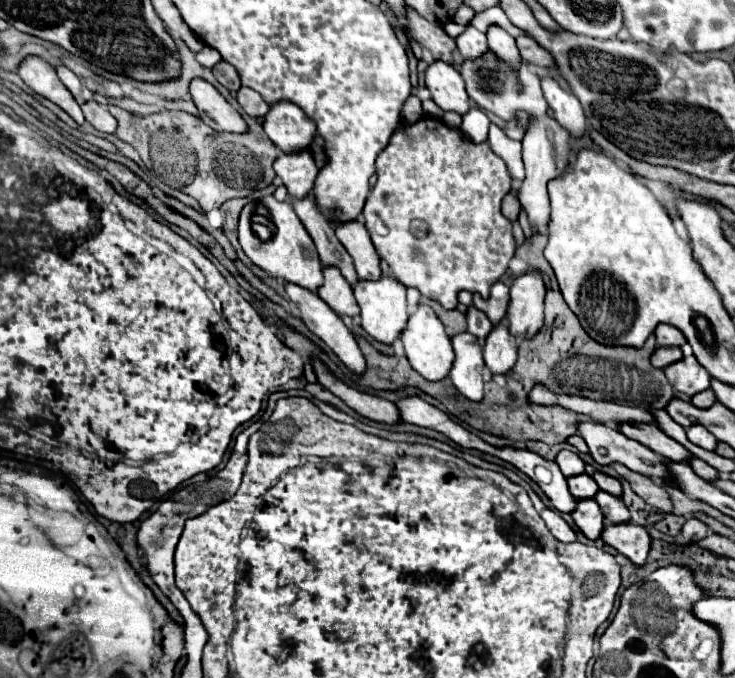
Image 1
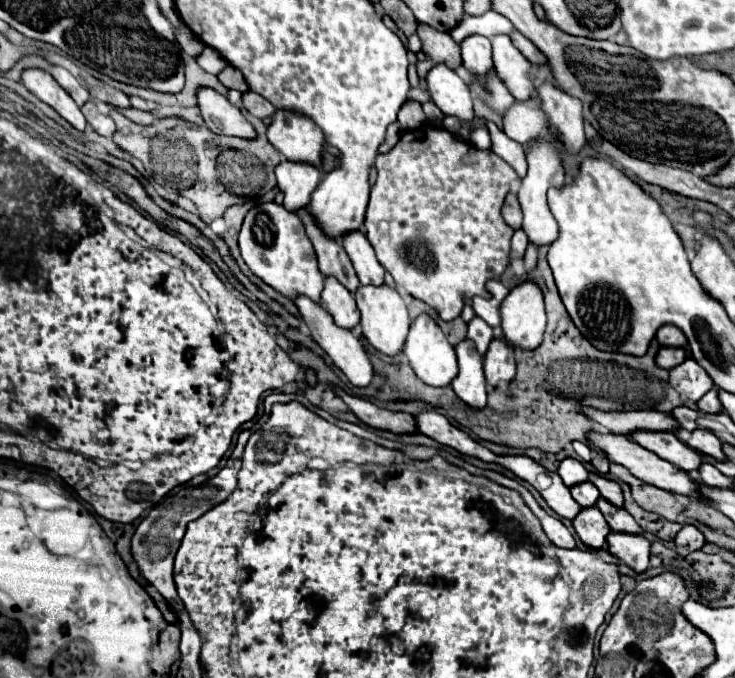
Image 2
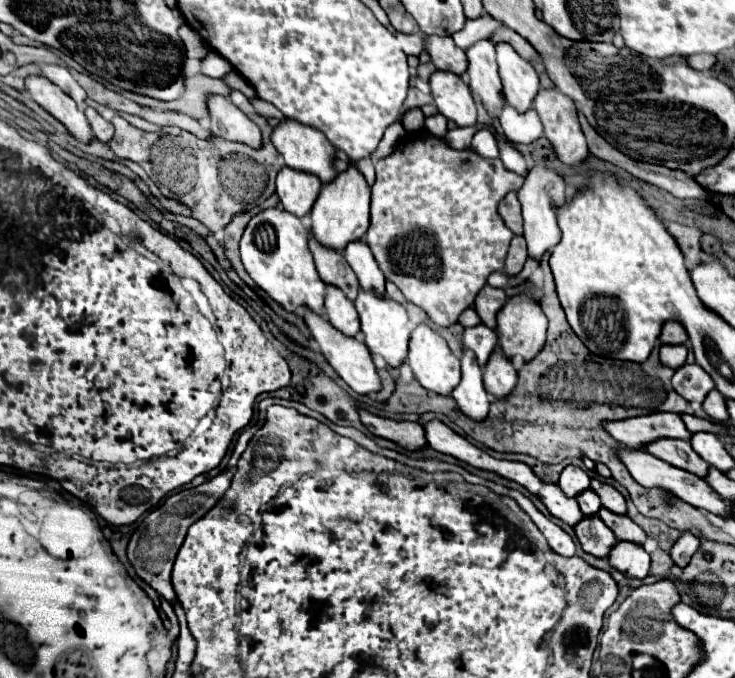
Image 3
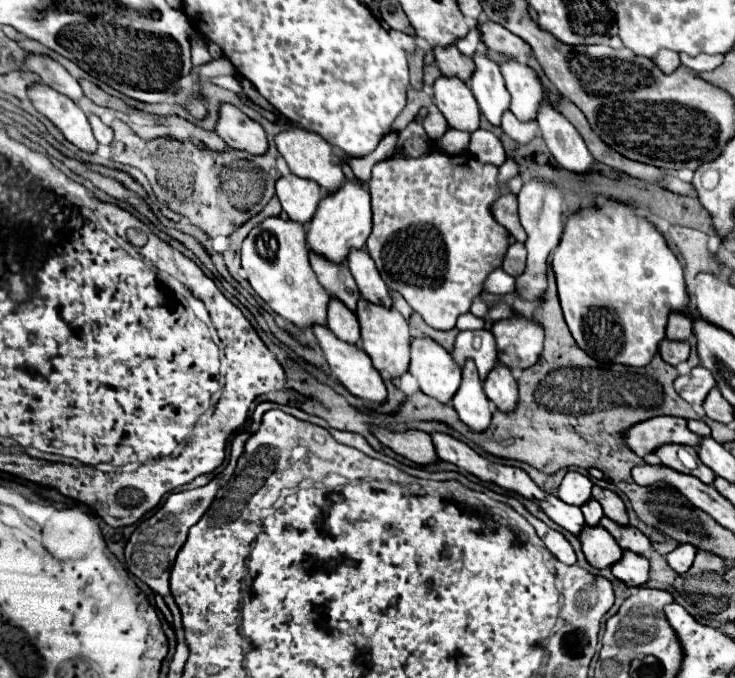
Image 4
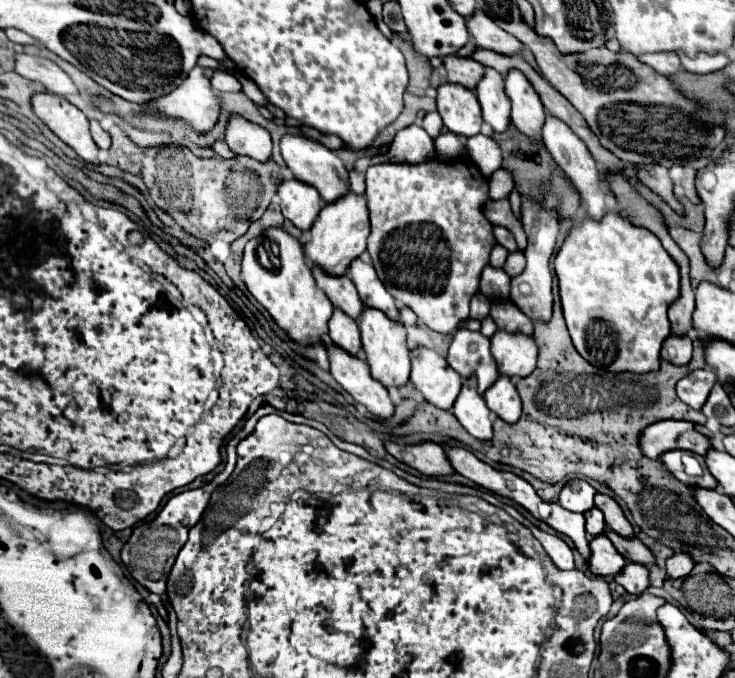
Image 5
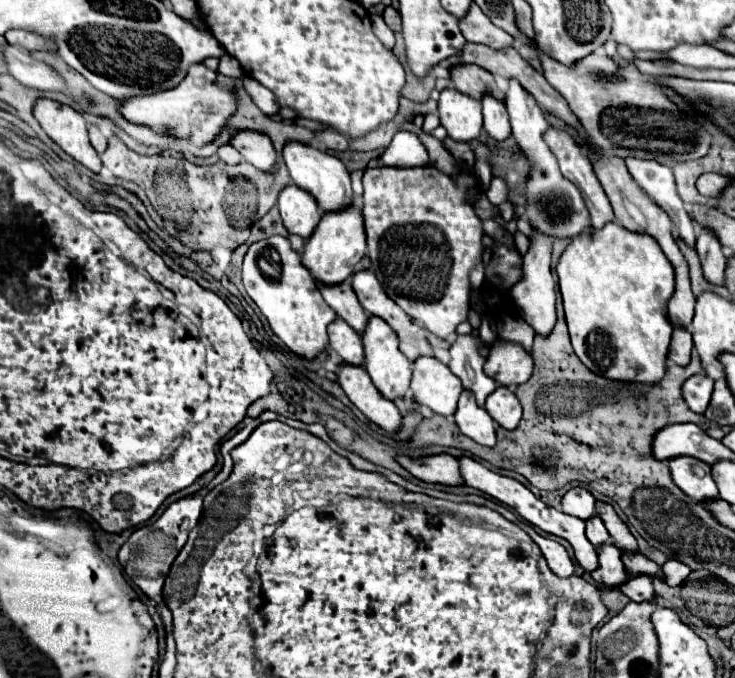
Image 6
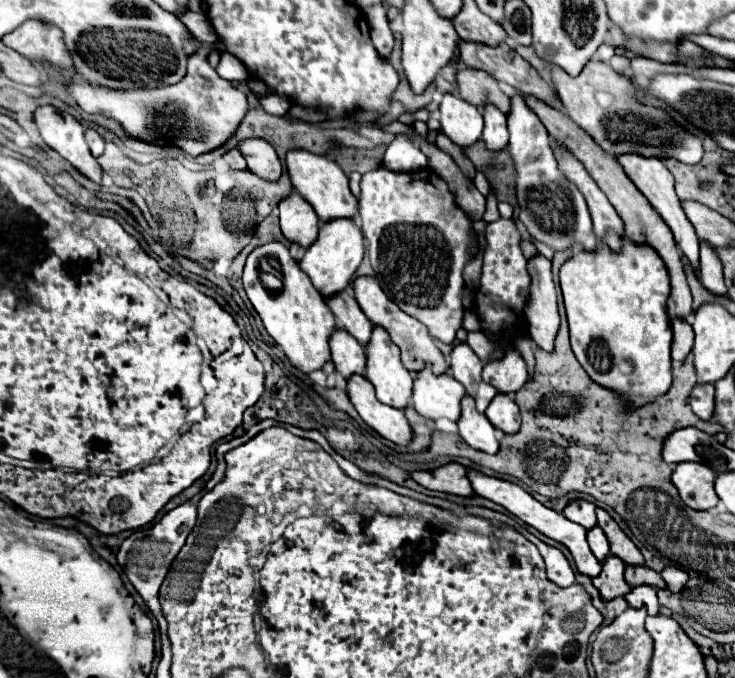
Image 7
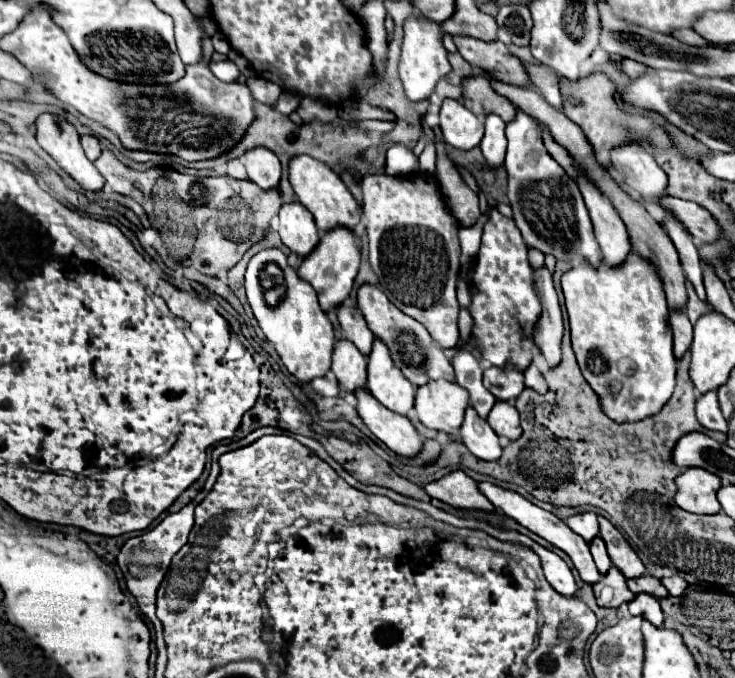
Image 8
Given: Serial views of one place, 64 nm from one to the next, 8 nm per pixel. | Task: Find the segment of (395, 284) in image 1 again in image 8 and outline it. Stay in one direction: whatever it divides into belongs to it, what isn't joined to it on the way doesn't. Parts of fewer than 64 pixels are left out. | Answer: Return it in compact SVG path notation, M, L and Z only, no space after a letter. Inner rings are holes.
M376 340L368 356L368 392L388 410L408 416L414 408L414 386L394 366L384 342Z

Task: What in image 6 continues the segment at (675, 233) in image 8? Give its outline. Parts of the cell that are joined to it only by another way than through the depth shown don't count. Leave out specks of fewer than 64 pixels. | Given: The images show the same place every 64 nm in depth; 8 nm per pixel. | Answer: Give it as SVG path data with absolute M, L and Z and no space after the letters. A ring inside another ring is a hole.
M628 158L624 162L626 162L632 178L638 182L638 186L656 202L656 206L660 206L670 216L672 224L676 226L678 238L688 248L696 248L694 224L684 208L684 202L680 200L680 196L676 192L672 170L664 164L658 164L656 160Z

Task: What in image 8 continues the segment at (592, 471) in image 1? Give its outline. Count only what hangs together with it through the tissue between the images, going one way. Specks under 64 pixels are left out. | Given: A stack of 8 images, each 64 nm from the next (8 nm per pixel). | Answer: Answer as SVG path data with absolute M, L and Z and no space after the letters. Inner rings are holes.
M598 516L598 520L600 520L600 536L606 542L606 550L608 550L612 564L628 580L632 580L636 576L644 576L646 568L640 562L640 558L636 556L636 552L632 550L632 546L626 542L626 538L604 516Z

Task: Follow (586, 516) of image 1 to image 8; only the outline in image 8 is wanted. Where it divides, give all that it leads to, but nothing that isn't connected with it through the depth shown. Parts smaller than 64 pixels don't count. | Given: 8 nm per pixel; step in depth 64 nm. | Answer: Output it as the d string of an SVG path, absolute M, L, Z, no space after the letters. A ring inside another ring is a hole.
M616 566L610 568L610 572L594 586L596 602L602 608L620 608L628 600L632 600L632 592L626 586L626 578L616 570Z

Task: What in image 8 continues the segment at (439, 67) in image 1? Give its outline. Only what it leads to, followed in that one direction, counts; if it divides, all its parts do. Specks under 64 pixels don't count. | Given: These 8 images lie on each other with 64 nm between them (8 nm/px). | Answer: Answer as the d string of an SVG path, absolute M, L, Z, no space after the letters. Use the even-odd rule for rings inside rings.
M444 100L440 108L440 130L444 142L458 150L472 150L484 136L484 124L460 100Z

